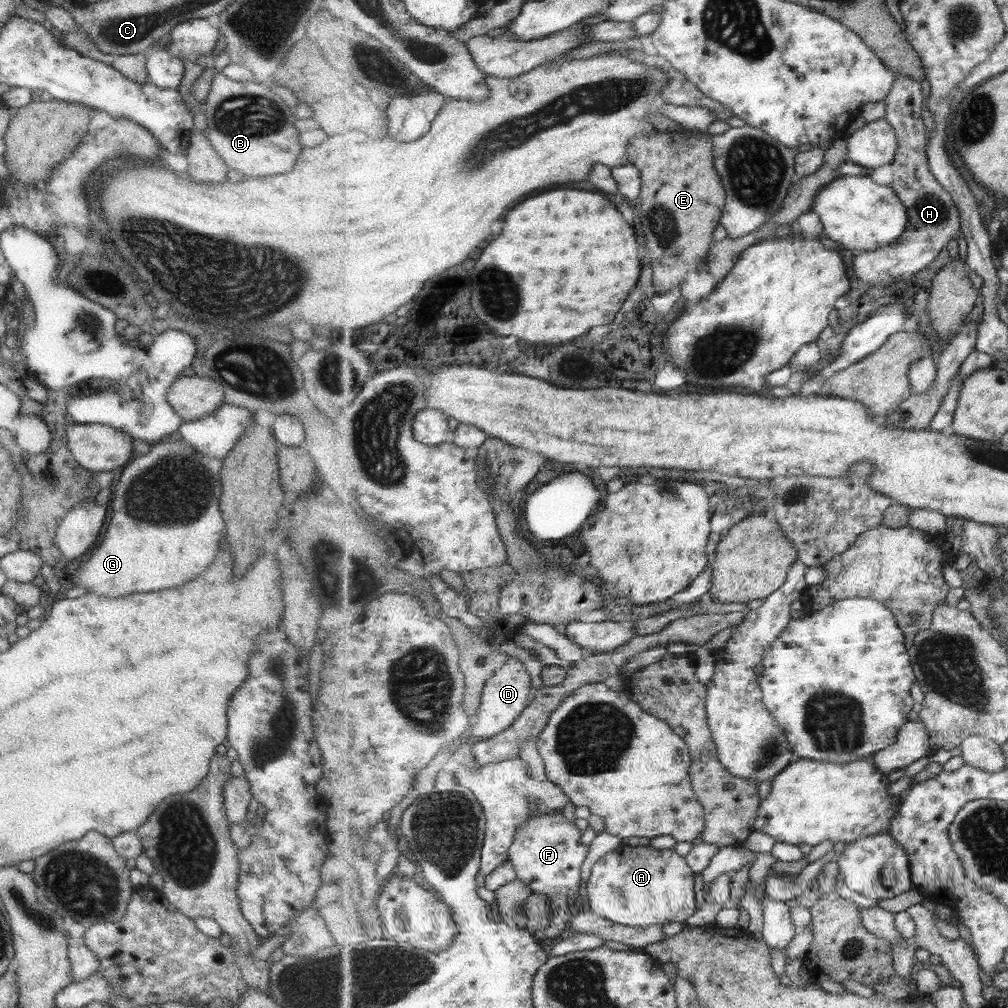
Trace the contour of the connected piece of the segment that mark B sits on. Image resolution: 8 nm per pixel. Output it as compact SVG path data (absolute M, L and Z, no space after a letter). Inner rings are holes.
M214 70L202 105L207 140L229 170L235 170L245 178L285 174L293 168L302 149L289 109L270 86L256 81L231 80Z

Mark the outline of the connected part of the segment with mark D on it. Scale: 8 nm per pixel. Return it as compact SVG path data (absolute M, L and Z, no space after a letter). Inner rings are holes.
M509 657L508 663L496 672L494 679L487 682L483 696L481 696L481 707L477 718L471 724L468 734L479 736L482 741L511 728L517 718L521 717L521 713L528 708L533 693L531 673L527 665L517 657Z

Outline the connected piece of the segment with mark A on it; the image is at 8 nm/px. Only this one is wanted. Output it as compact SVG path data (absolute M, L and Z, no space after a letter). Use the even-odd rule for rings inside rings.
M622 844L617 850L606 854L593 869L587 884L587 898L592 912L617 924L630 927L648 927L654 924L673 924L686 920L696 913L697 873L689 866L686 857L679 856L675 849L655 849L647 846Z

